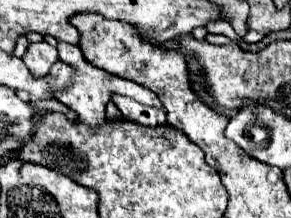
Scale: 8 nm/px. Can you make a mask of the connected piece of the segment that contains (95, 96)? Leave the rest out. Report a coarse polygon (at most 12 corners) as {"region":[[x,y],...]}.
{"region":[[59,42],[75,66],[75,86],[55,94],[91,128],[106,120],[115,94],[163,108],[155,92],[95,68],[79,46]]}

